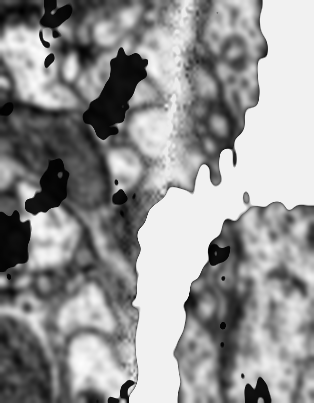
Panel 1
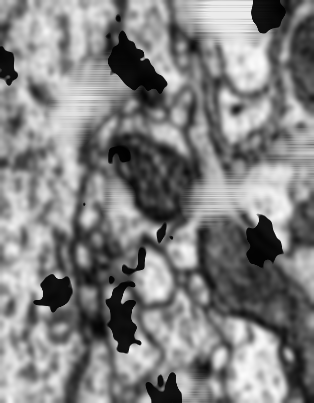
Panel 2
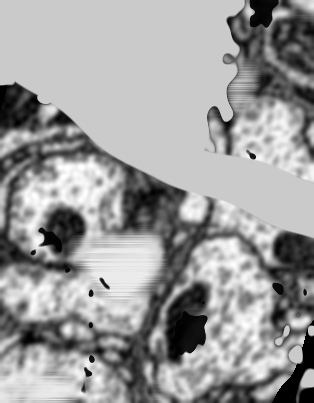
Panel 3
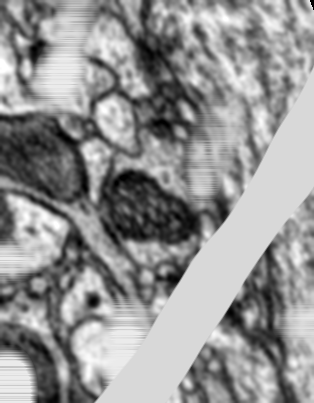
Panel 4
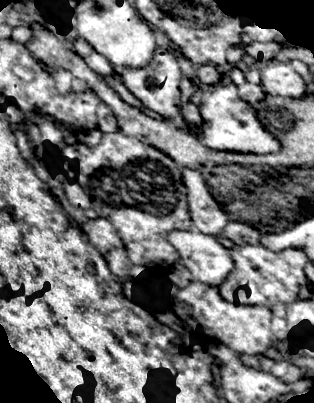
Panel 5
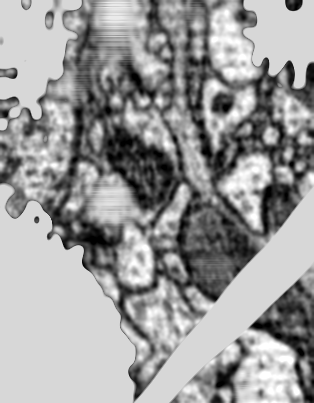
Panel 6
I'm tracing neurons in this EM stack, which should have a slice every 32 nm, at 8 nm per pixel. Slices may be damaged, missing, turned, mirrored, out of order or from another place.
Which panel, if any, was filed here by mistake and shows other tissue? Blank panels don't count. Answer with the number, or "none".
3

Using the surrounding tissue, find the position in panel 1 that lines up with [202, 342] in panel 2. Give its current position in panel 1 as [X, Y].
[90, 79]

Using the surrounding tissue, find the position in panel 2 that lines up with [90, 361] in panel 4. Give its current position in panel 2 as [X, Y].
[258, 53]

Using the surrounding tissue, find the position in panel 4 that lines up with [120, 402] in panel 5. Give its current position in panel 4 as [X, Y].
[249, 19]

